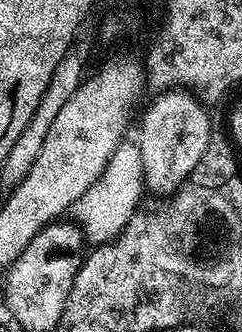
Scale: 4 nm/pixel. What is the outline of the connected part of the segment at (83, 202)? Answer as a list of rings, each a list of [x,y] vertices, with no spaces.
[[[122,142],[117,146],[112,155],[112,160],[106,166],[104,173],[92,183],[90,188],[78,198],[74,205],[74,213],[76,212],[75,223],[80,231],[83,232],[84,239],[89,245],[99,246],[107,244],[109,240],[113,240],[119,232],[124,230],[124,227],[130,222],[130,218],[141,207],[140,195],[145,195],[146,189],[144,187],[144,167],[140,157],[140,145],[136,142],[128,143]]]

